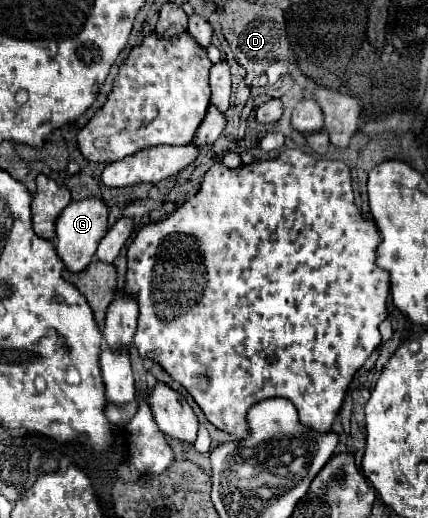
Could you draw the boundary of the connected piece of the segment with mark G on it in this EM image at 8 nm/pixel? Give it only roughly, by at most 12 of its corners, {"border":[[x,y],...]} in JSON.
{"border":[[103,201],[69,203],[55,251],[71,273],[93,261],[107,233]]}

